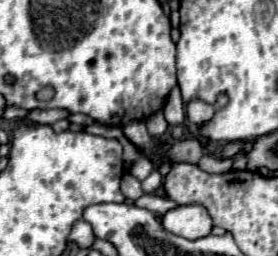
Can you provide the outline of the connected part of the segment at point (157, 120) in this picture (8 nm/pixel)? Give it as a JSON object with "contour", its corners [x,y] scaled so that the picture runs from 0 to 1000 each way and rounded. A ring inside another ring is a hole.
{"contour":[[[568,434],[561,449],[547,449],[547,457],[532,457],[522,473],[532,520],[547,535],[576,535],[597,504],[604,504],[604,480],[597,480],[597,465],[590,465],[590,449],[583,449],[583,434]]]}

